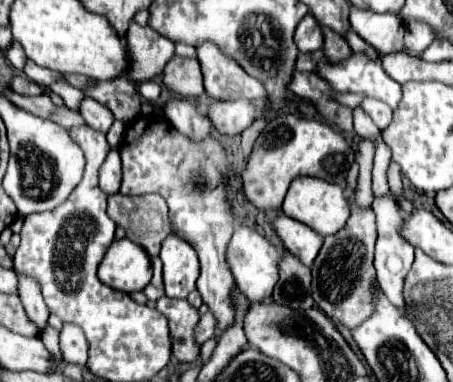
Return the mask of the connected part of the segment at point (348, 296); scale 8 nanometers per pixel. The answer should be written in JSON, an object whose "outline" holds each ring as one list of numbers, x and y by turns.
{"outline":[[352,205,352,215,344,229,324,239,324,245,312,265,312,297,314,303,332,319,348,329,358,327,370,313,370,281,374,279,374,241,376,221,374,211,360,211]]}

